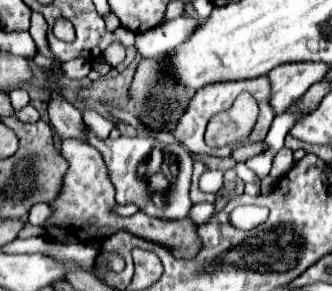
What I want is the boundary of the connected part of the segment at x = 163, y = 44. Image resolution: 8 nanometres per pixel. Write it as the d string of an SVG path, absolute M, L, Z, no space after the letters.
M182 16L174 18L150 32L136 34L134 46L142 58L160 58L170 48L174 48L174 44L180 44L186 38L186 32L190 32L190 28L194 28L194 24L200 24L200 20L182 18Z

